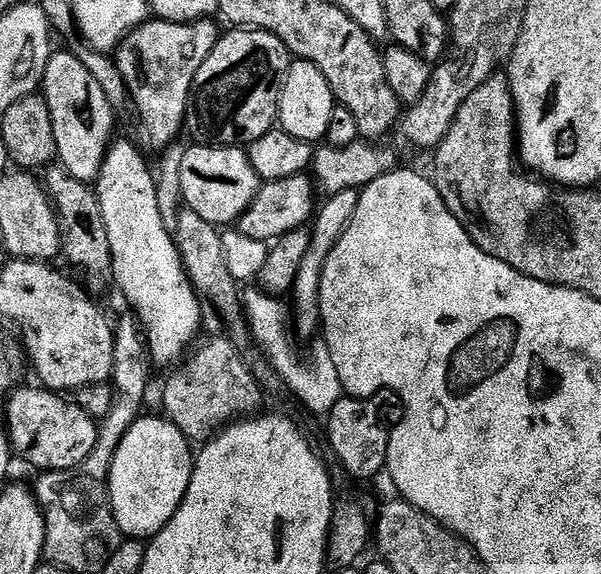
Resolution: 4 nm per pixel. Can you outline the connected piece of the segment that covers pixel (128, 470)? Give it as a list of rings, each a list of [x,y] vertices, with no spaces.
[[[146,414],[139,418],[126,431],[108,464],[110,509],[114,511],[118,528],[122,531],[123,537],[143,542],[149,541],[157,536],[160,530],[164,530],[164,526],[168,526],[168,522],[184,502],[184,494],[190,485],[196,459],[195,453],[193,451],[190,453],[192,444],[186,435],[171,420],[158,416]]]

